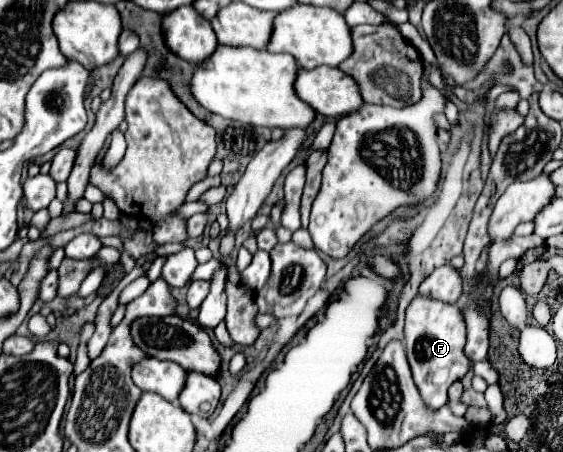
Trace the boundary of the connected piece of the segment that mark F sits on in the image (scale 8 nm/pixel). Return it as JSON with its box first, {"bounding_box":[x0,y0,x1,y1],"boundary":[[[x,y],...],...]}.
{"bounding_box":[405,295,471,409],"boundary":[[[417,295],[405,311],[405,351],[411,365],[413,381],[419,387],[421,399],[431,409],[439,409],[447,403],[447,389],[453,381],[461,381],[471,367],[471,361],[463,353],[465,323],[459,305],[449,305],[437,299]]]}

